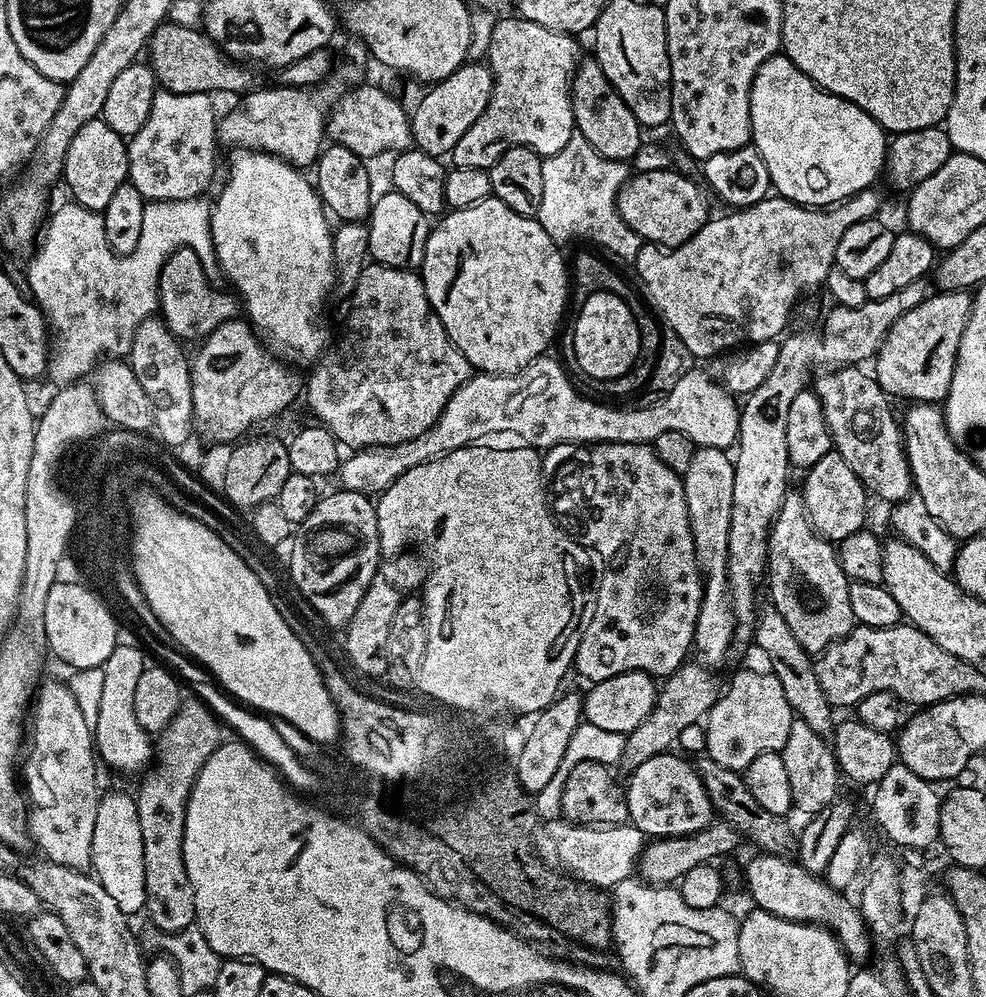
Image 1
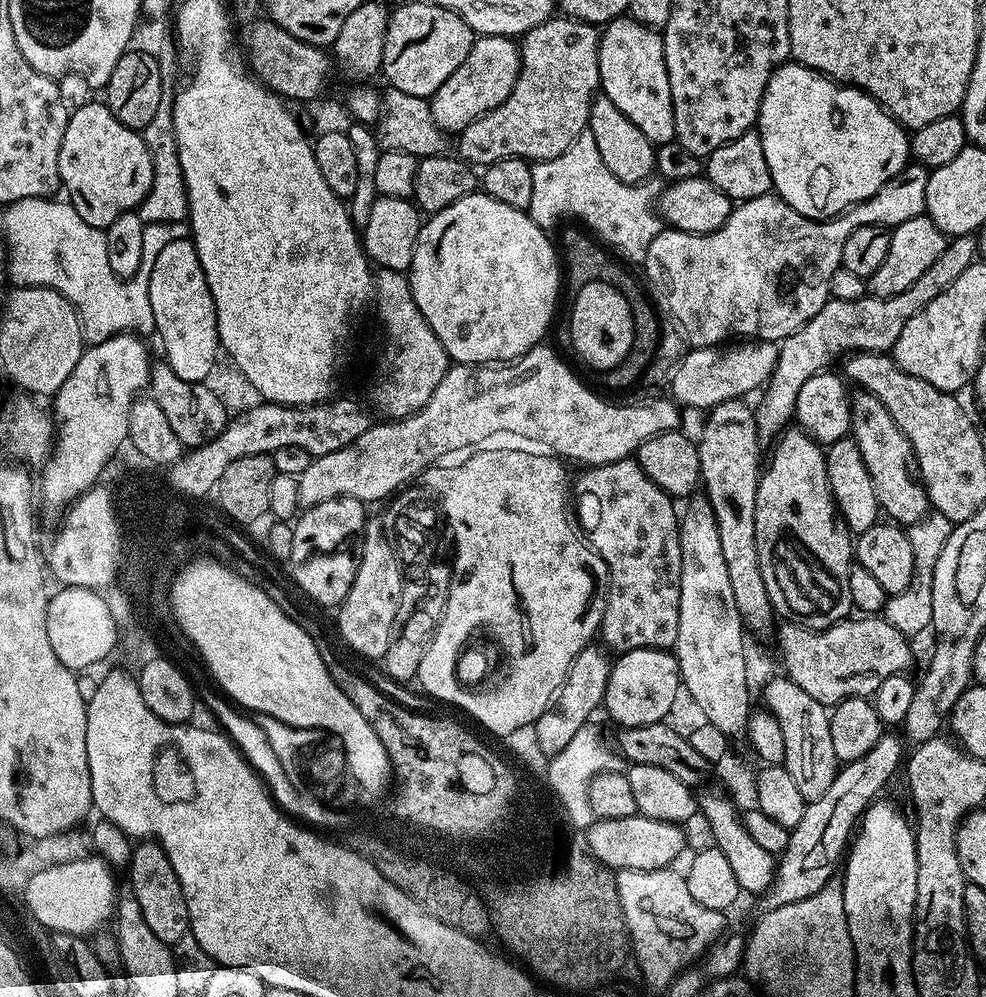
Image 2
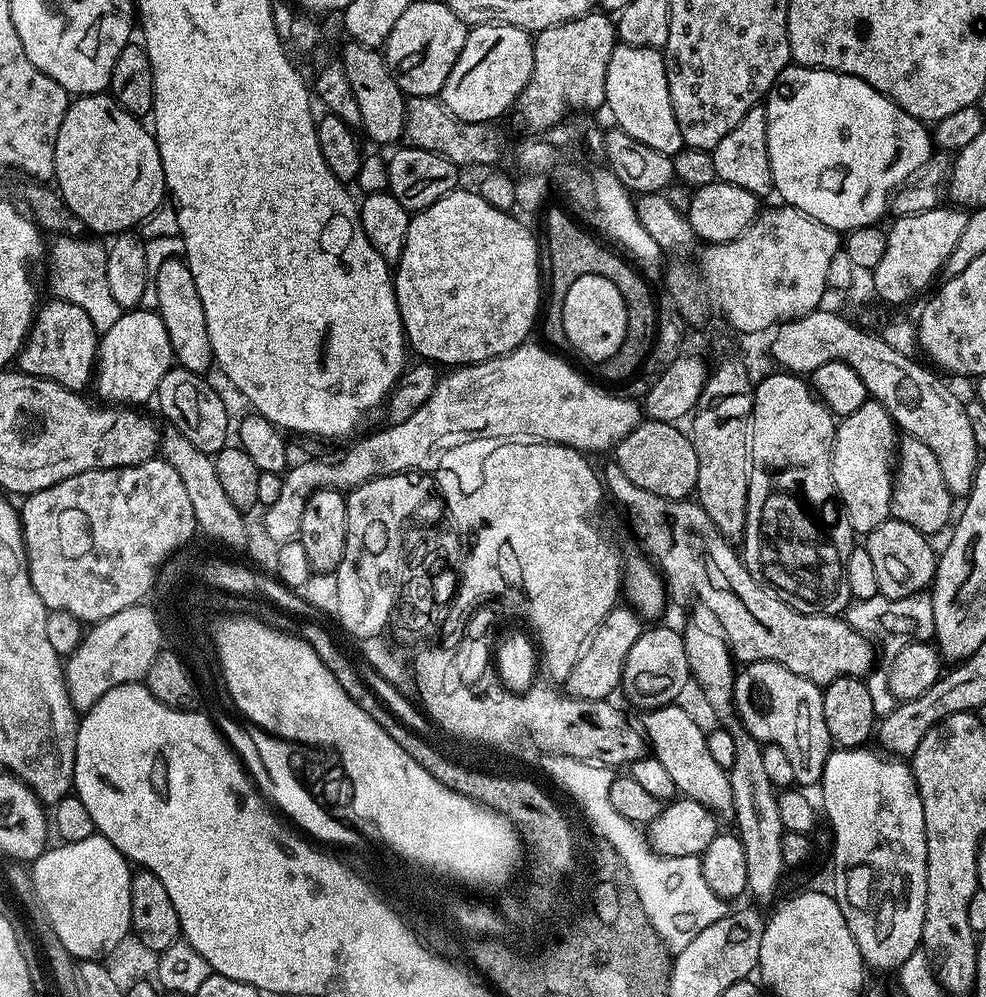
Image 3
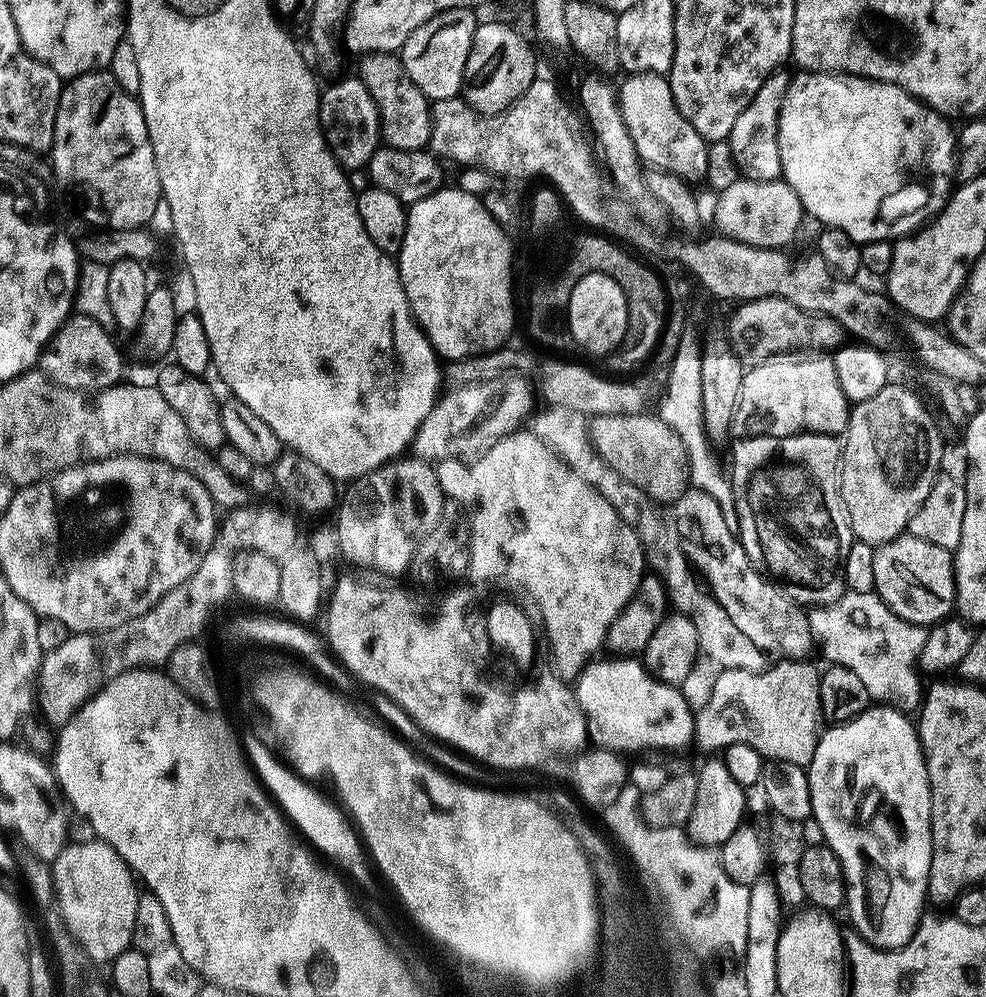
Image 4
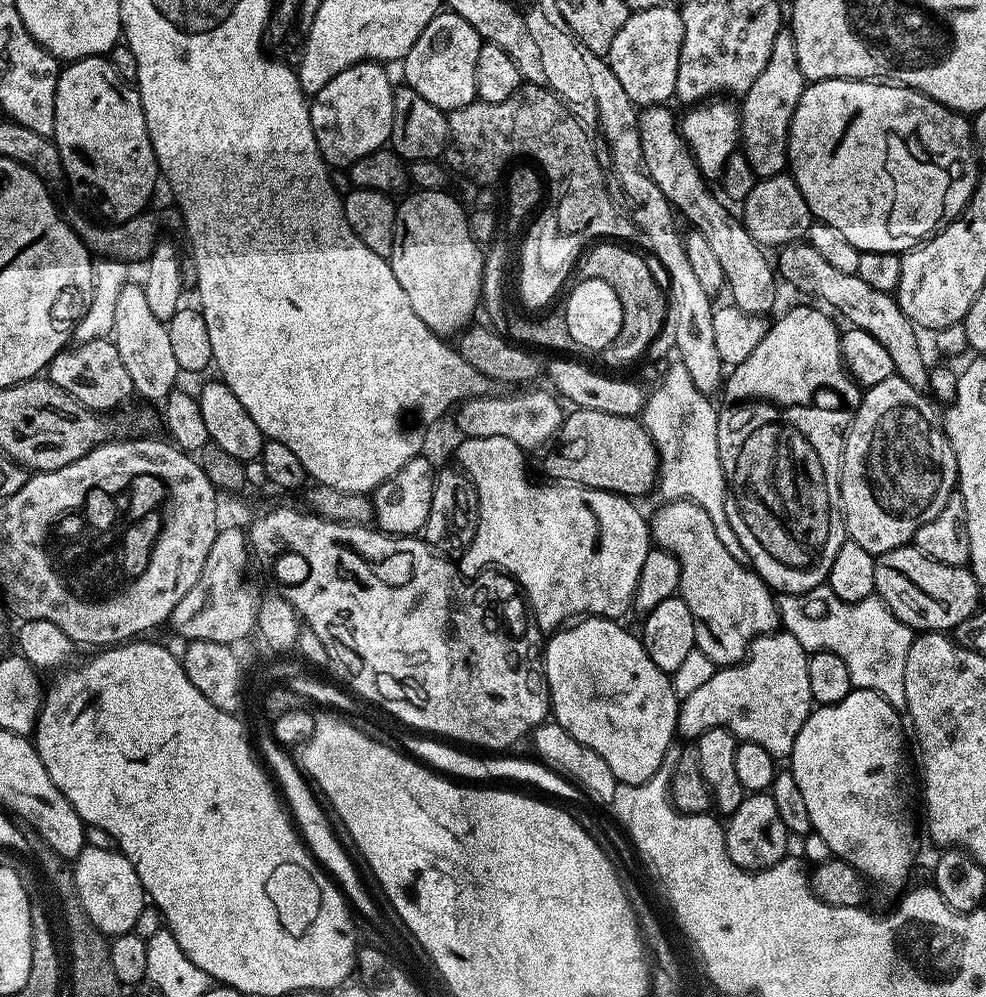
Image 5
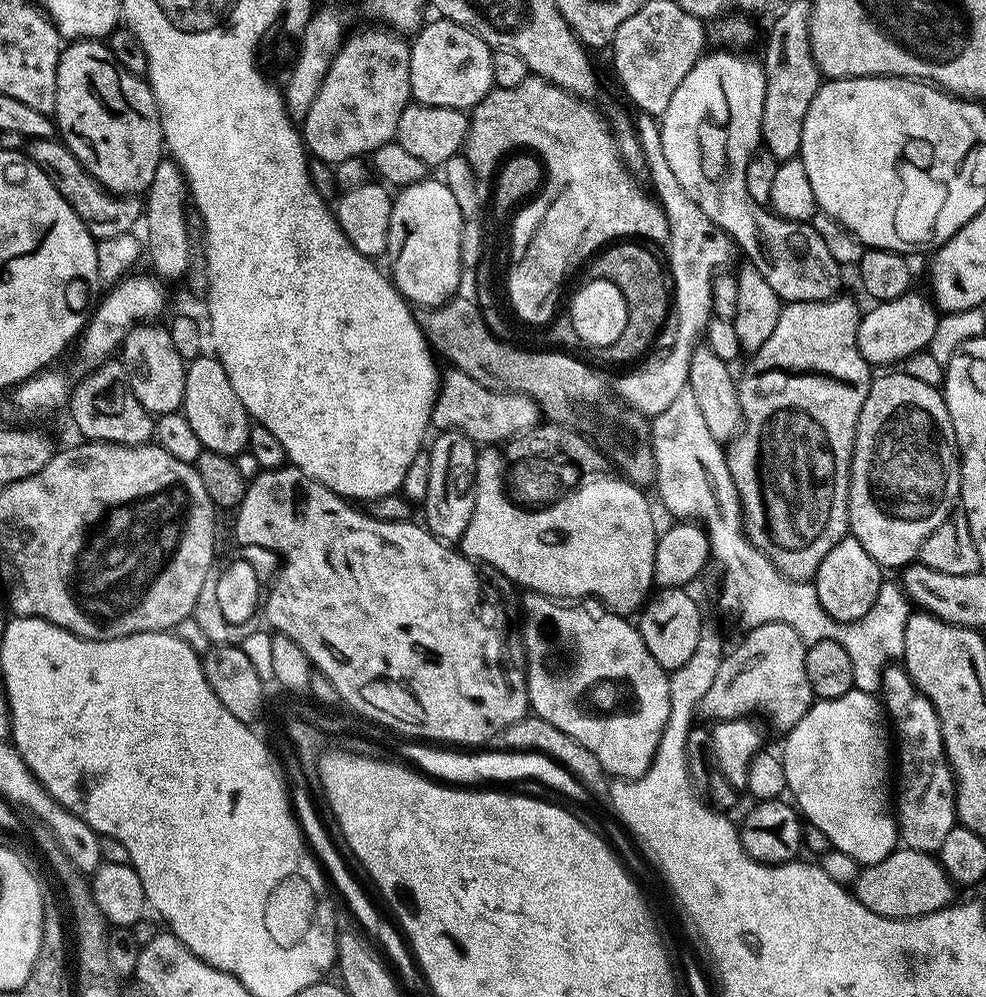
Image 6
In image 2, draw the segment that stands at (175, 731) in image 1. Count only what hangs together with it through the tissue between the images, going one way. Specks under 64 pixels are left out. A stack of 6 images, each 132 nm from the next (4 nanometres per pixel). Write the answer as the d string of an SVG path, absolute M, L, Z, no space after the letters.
M154 840L137 843L131 849L126 872L132 883L130 891L138 900L139 909L151 933L166 945L179 945L182 937L189 935L190 914L186 910L186 894L182 894L182 882L178 882L178 874L174 874L174 866L170 866L170 858L166 858L164 847Z

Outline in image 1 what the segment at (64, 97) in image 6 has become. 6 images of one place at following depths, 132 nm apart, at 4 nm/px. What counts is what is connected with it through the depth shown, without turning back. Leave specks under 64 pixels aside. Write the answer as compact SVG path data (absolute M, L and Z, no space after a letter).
M99 118L86 122L86 126L82 126L82 130L78 130L78 134L74 134L74 142L70 142L70 146L64 155L64 175L63 183L68 183L68 188L72 191L71 199L75 203L81 204L83 208L88 208L91 212L103 213L105 206L110 202L110 198L114 198L114 190L118 190L118 186L126 183L128 178L128 145L125 137L118 135L114 130L110 130L110 126L106 126L106 122Z

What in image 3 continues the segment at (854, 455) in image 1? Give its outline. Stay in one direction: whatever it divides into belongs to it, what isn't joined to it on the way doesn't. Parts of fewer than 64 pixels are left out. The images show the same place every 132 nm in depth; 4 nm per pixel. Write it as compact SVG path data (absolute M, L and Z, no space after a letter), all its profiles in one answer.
M905 435L898 444L891 515L897 520L906 522L906 526L914 526L914 530L918 530L923 536L932 538L935 537L935 532L942 531L944 527L947 529L953 523L952 503L954 503L954 497L946 486L946 478L942 478L938 458L934 458L930 446L926 446L926 442L918 442L918 438Z

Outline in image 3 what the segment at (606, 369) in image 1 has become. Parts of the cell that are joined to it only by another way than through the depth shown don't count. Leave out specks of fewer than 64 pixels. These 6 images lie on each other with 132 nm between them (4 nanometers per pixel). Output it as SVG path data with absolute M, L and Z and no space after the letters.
M582 274L578 278L574 278L574 282L570 282L570 290L566 290L566 294L559 301L560 304L560 324L564 327L564 336L568 339L568 344L580 356L592 360L597 356L600 362L607 362L612 359L614 354L618 354L618 346L622 346L622 342L626 338L626 326L628 319L626 318L626 302L622 302L622 294L618 294L618 286L614 286L614 282L605 276L598 274Z

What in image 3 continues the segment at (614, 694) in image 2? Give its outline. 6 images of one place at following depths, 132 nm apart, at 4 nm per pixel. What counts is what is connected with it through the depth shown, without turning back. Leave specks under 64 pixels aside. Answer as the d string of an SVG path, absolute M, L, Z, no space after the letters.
M645 627L644 633L634 642L630 650L630 658L626 658L622 693L636 708L644 710L662 709L668 704L677 703L684 692L684 687L690 684L688 659L684 637L672 628Z

